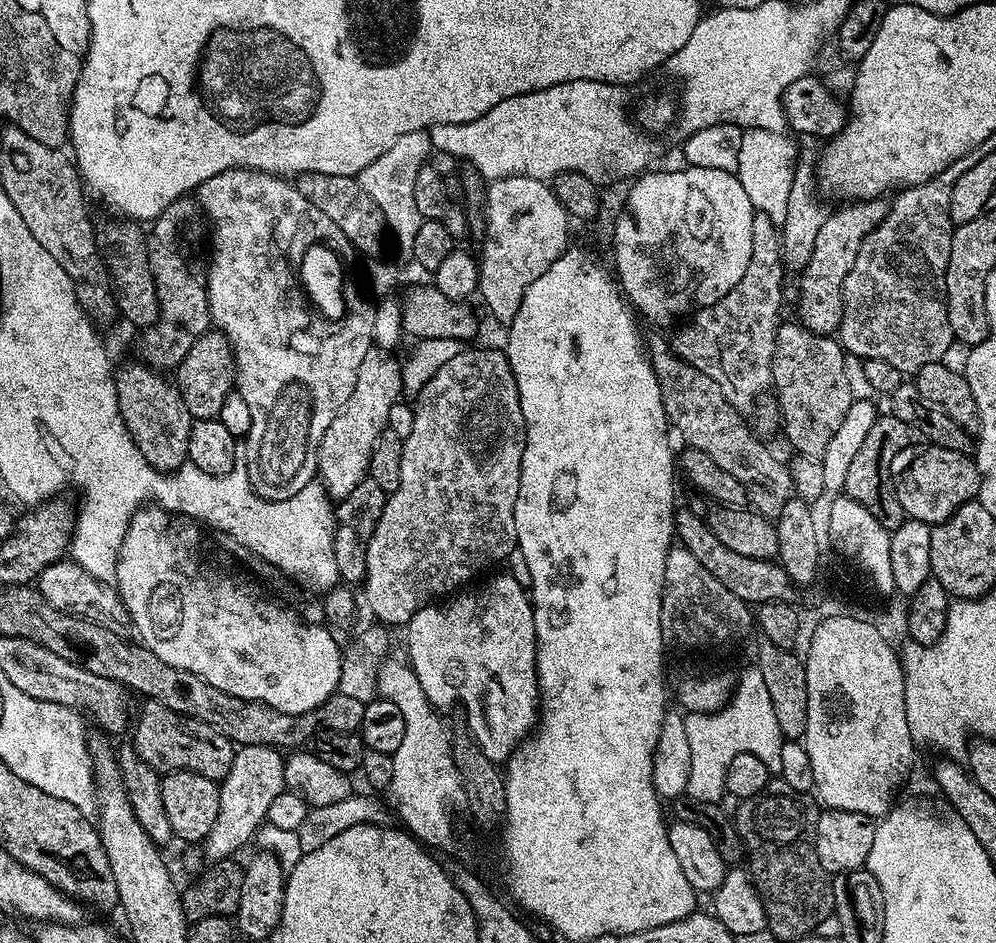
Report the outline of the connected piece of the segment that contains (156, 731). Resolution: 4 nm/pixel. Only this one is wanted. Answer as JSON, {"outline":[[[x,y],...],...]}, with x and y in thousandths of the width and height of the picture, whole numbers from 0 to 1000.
{"outline":[[[149,742],[141,751],[141,760],[136,760],[131,772],[132,792],[137,794],[143,806],[146,806],[156,819],[198,819],[218,829],[231,821],[231,812],[237,803],[237,793],[233,784],[223,778],[214,770],[194,759],[184,759],[157,742]]]}

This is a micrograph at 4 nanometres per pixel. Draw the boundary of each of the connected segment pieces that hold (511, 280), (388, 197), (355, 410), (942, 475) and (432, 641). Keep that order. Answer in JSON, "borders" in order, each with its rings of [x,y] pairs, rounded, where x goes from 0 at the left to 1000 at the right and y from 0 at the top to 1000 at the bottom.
{"borders":[[[[509,187],[493,192],[490,198],[490,256],[486,273],[480,276],[482,303],[480,314],[486,317],[490,331],[503,346],[514,343],[524,316],[548,286],[572,261],[569,223],[560,214],[557,204],[545,191],[531,187]]],[[[431,137],[404,142],[403,145],[397,147],[396,154],[390,156],[358,188],[365,205],[381,218],[391,247],[396,248],[406,265],[414,263],[416,251],[420,248],[425,233],[423,224],[417,217],[416,192],[420,180],[427,177],[427,174],[433,169],[434,158]]],[[[370,380],[363,384],[357,396],[357,413],[347,426],[341,439],[327,452],[327,460],[323,460],[323,469],[317,487],[317,499],[330,527],[340,532],[369,505],[369,495],[376,473],[382,461],[390,453],[392,431],[403,427],[402,415],[408,406],[404,386],[398,382],[377,382]]],[[[939,473],[929,474],[929,479],[924,479],[912,492],[912,497],[908,502],[903,502],[899,510],[902,532],[906,532],[906,541],[909,548],[922,554],[930,554],[937,558],[950,554],[962,537],[970,532],[981,529],[984,525],[984,501],[980,496],[980,489],[973,480],[963,479],[962,477],[950,477]]],[[[494,611],[485,615],[479,624],[471,622],[466,626],[471,628],[463,627],[445,638],[432,639],[410,656],[408,700],[435,752],[447,753],[457,744],[458,738],[462,741],[470,762],[469,775],[484,800],[502,812],[530,784],[540,767],[542,724],[538,718],[538,673],[534,638],[527,620],[525,624],[514,611]]]]}

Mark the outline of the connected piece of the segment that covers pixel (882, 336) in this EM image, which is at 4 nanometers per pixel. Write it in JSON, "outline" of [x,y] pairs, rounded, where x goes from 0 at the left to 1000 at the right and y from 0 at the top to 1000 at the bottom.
{"outline":[[[963,170],[946,180],[946,185],[922,197],[903,200],[895,209],[890,231],[886,231],[886,235],[882,235],[882,240],[865,257],[861,274],[857,274],[845,303],[841,359],[852,379],[863,378],[864,383],[885,382],[901,390],[905,397],[918,397],[926,388],[944,385],[946,375],[950,375],[950,367],[958,364],[950,316],[950,286],[958,245],[954,214],[958,197],[969,177],[969,171]]]}

